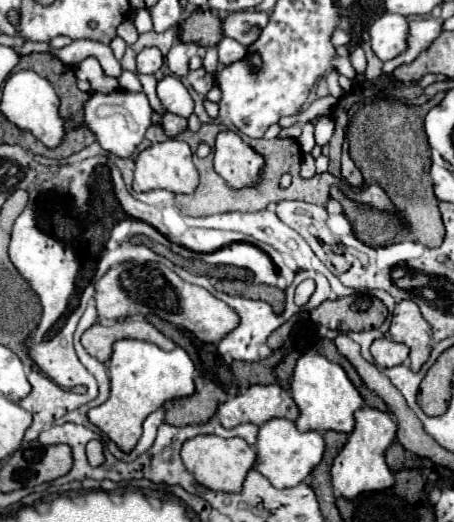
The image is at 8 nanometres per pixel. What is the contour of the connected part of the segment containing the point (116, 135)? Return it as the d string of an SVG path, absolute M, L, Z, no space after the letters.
M117 90L113 94L93 94L85 104L85 126L107 152L119 158L129 158L145 138L145 132L151 126L151 114L153 110L143 92Z

